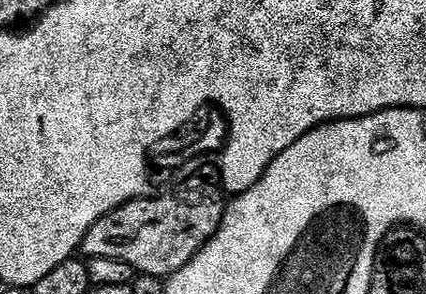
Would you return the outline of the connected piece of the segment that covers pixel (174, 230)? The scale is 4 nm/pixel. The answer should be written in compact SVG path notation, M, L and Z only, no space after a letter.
M200 183L185 195L149 194L123 203L118 209L106 213L90 233L86 233L83 254L88 259L114 257L126 261L133 272L142 275L171 277L182 265L189 263L219 229L226 195L217 184L216 187L212 183Z

